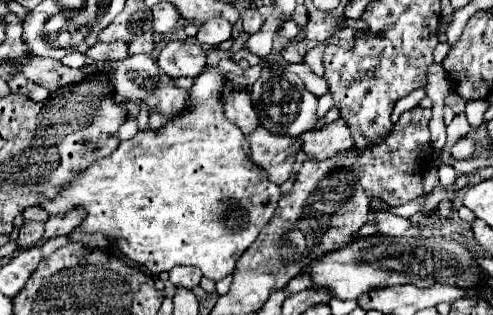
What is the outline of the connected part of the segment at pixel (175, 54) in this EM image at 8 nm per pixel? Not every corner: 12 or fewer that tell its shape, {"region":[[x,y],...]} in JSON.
{"region":[[169,42],[157,64],[169,76],[195,78],[205,70],[205,50]]}

